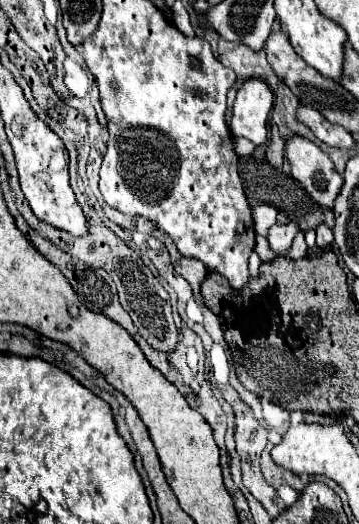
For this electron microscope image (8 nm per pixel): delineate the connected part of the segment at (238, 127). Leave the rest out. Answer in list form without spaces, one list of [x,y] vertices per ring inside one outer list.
[[[247,79],[239,89],[233,103],[231,133],[235,137],[245,137],[255,145],[267,141],[267,117],[273,103],[273,93],[269,85],[261,79]]]

